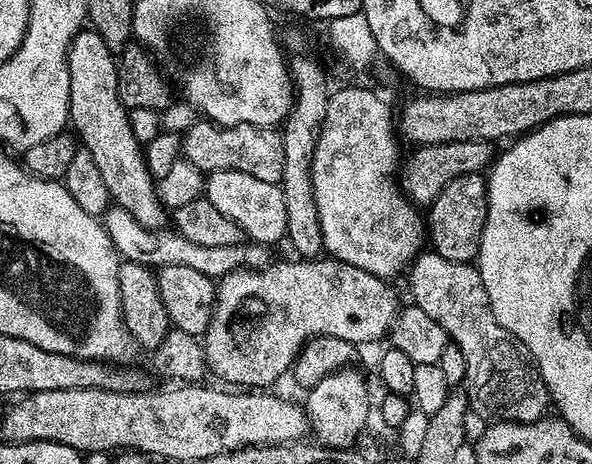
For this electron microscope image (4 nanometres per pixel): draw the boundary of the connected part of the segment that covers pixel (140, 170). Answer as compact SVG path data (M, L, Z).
M85 28L74 36L68 49L68 120L79 145L94 156L94 164L98 164L98 173L106 184L109 199L130 212L146 229L158 230L165 225L166 211L160 203L160 193L156 191L157 179L148 171L144 160L142 144L130 129L129 109L118 96L117 61L117 55L96 30Z

